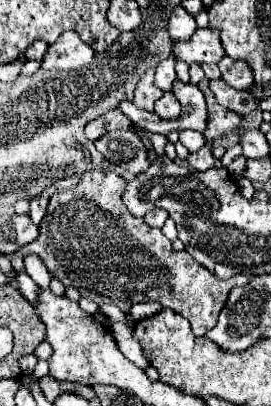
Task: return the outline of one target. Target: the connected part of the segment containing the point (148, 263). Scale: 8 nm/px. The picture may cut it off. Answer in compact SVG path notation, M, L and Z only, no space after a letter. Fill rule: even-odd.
M84 171L76 187L56 191L50 197L38 239L16 255L38 255L66 287L94 289L128 303L158 301L188 319L196 337L204 337L216 325L230 289L246 285L252 275L218 279L186 251L172 251L172 243L158 227L148 227L144 219L134 217L122 205L120 195L126 185L128 181L114 171Z

